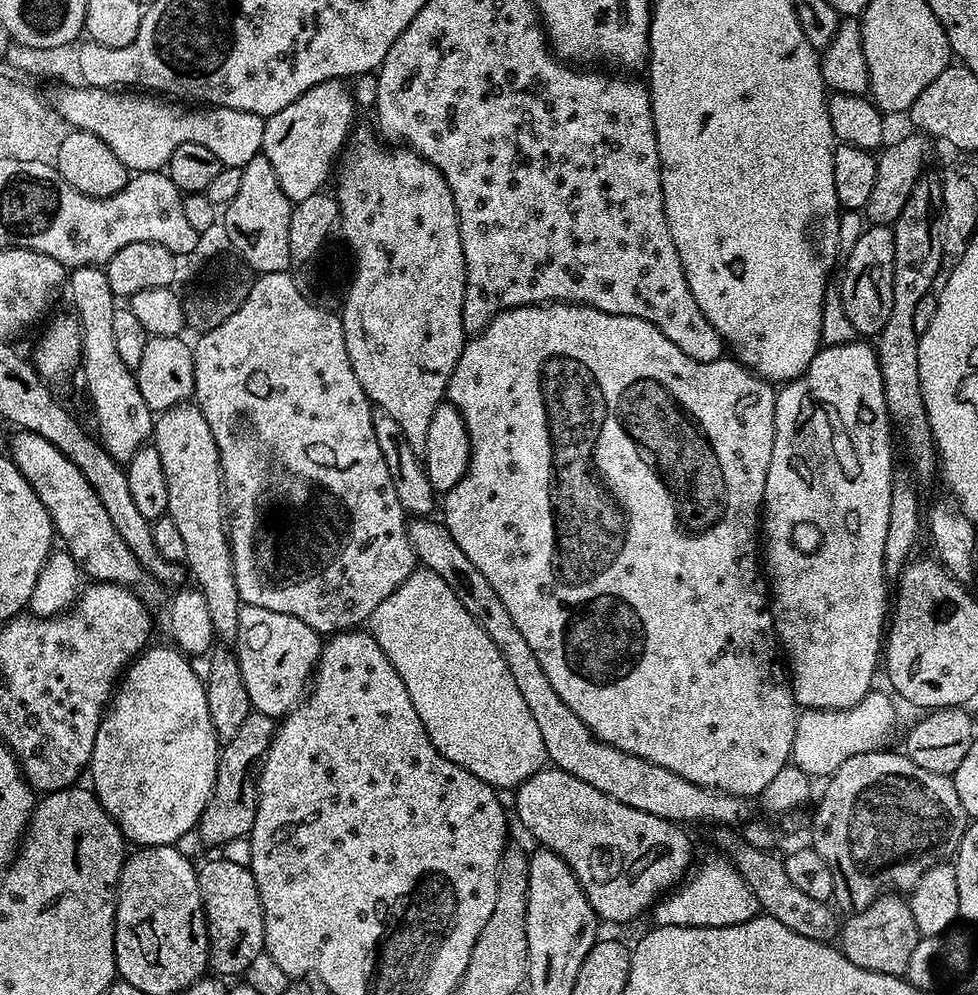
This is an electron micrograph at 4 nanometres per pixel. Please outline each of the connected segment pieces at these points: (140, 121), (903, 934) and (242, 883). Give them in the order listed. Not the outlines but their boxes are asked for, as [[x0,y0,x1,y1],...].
[[54,86,265,173],[838,895,922,977],[196,858,264,978]]

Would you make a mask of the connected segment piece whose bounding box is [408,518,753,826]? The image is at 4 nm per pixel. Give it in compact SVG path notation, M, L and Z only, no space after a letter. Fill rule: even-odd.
M412 518L408 520L408 537L417 561L423 567L434 570L434 574L438 574L438 578L442 578L442 582L454 590L458 602L466 606L466 614L470 614L470 618L474 618L474 622L478 622L478 626L490 634L490 642L494 642L502 658L506 658L510 675L514 677L514 683L542 733L546 754L555 767L566 774L574 774L574 778L582 782L590 782L594 790L602 790L602 794L610 794L610 798L626 806L634 806L634 810L646 810L646 814L654 814L673 822L710 820L714 826L737 826L753 819L753 801L749 797L726 794L722 790L686 782L686 778L674 774L674 770L666 770L666 766L654 766L654 762L626 754L594 736L586 722L582 722L582 718L578 718L578 714L574 714L574 710L570 710L570 706L558 698L558 690L554 690L550 678L546 678L546 670L542 670L522 630L518 630L514 618L510 618L502 598L498 598L494 586L486 582L478 566L474 566L474 562L462 554L450 530L436 518Z

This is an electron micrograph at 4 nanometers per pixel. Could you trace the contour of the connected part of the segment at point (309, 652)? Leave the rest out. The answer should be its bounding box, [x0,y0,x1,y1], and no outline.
[234,604,321,718]

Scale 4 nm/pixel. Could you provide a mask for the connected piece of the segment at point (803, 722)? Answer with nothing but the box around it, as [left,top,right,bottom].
[791,694,892,778]

